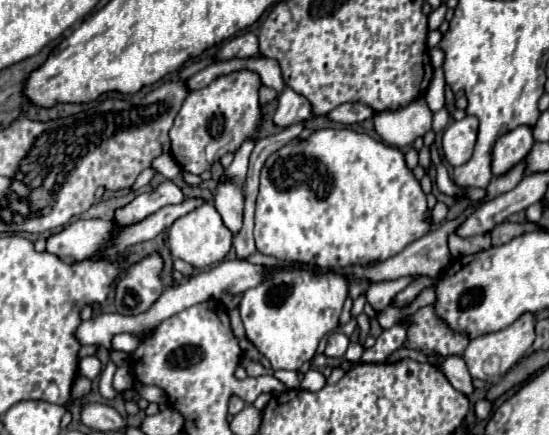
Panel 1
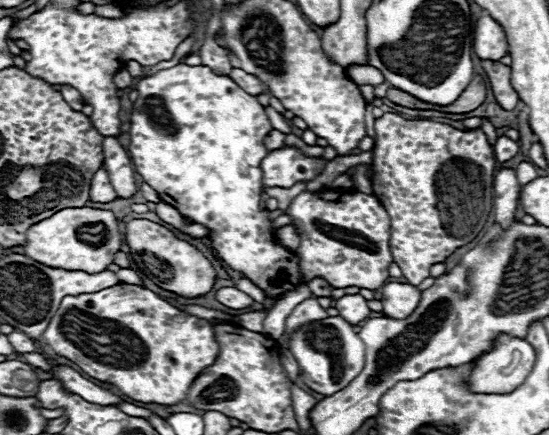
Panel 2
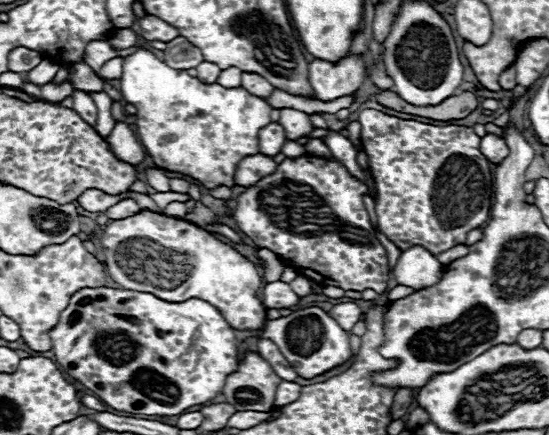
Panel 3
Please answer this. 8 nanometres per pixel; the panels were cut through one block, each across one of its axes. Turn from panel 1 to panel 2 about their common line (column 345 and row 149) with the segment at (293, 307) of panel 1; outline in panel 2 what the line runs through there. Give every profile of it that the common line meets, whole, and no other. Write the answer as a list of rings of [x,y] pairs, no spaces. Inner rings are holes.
[[[282,146],[268,152],[268,156],[262,160],[262,182],[264,186],[292,188],[296,182],[314,180],[326,168],[326,164],[328,160],[306,156],[296,146]]]

